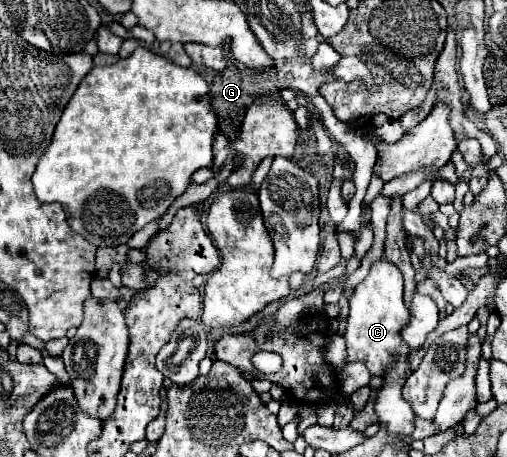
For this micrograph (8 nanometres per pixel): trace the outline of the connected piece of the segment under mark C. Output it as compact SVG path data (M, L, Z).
M386 258L372 264L370 274L356 286L350 298L348 328L344 334L348 362L364 362L372 376L384 376L394 362L394 354L408 354L400 330L408 324L410 312L402 300L402 274Z

